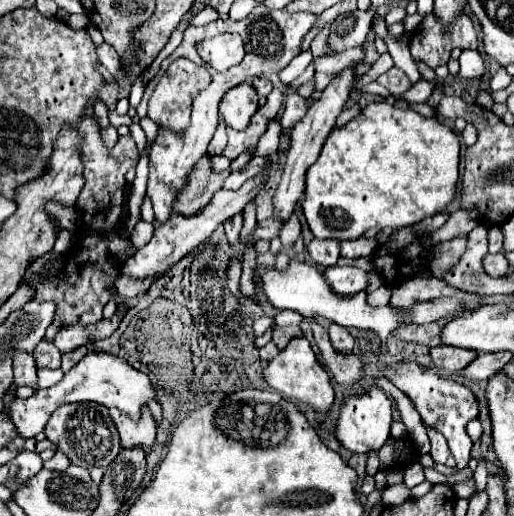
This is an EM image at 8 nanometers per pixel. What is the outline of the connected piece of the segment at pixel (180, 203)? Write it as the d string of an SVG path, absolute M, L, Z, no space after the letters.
M203 156L193 168L193 174L189 174L189 182L181 188L181 194L173 206L173 216L199 214L211 202L213 194L221 190L221 182L225 182L227 176L229 172L211 172L209 156Z

